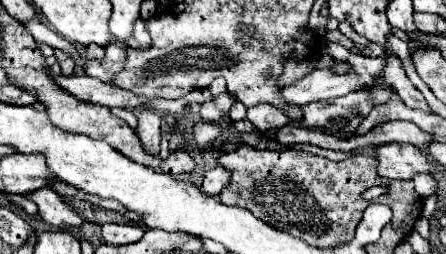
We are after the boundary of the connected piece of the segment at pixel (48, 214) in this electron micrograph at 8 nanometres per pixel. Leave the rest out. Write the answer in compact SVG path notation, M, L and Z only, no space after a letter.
M38 188L30 194L26 194L36 206L38 206L38 218L50 226L80 226L82 218L52 190L52 188Z

